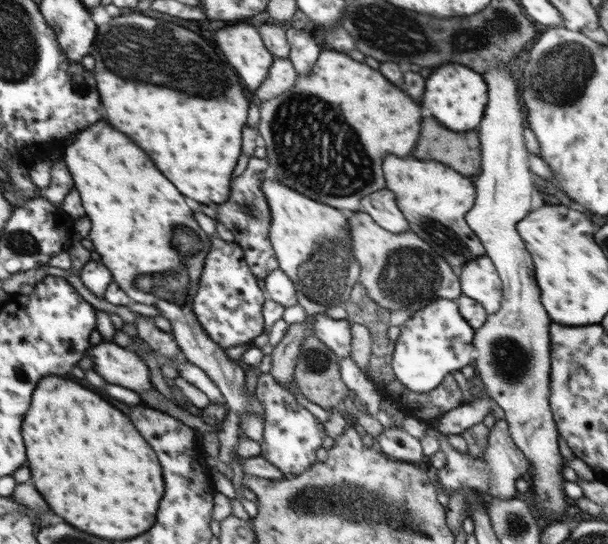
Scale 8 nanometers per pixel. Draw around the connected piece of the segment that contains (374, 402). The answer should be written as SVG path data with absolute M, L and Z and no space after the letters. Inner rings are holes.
M352 356L339 358L340 377L346 388L352 390L357 398L367 405L368 413L374 416L381 405L381 394L367 375L362 372Z

